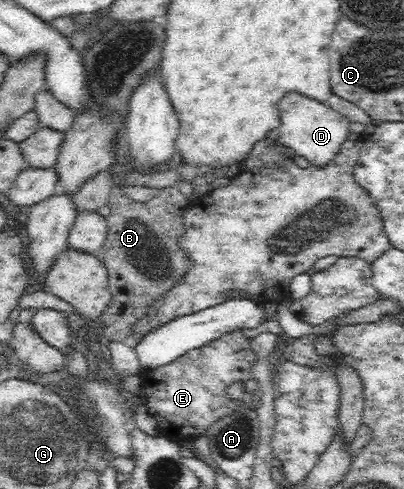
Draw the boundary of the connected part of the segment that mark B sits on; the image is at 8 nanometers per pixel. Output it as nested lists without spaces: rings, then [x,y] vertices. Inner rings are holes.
[[[111,186],[107,200],[111,214],[106,217],[107,238],[103,246],[95,253],[96,257],[107,267],[108,289],[112,292],[109,306],[103,312],[100,324],[101,332],[111,341],[131,342],[131,326],[137,324],[143,316],[147,316],[147,306],[153,304],[159,296],[169,292],[181,276],[191,268],[191,257],[179,247],[179,236],[183,233],[183,214],[189,206],[189,201],[177,187],[162,188],[147,202],[137,202],[129,198],[122,186]]]

